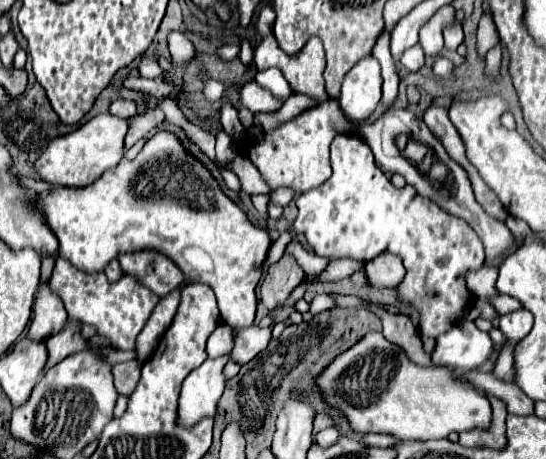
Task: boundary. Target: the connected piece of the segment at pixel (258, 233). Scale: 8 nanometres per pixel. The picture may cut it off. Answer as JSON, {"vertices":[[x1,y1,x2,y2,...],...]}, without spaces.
{"vertices":[[157,130,155,136,151,136,143,150,137,154,137,158,133,160,127,160,123,158,115,170,107,170,101,178,97,178,93,184,85,186,85,188,65,188,65,186,51,186,49,192,45,194,35,194,33,200,31,200,33,208,37,208,41,212,41,216,45,218,47,226,53,230,53,234,57,236,59,240,59,248,61,248,61,258,67,258,75,268,83,270,83,272,103,272,105,266,113,260,113,258,119,258,119,254,125,254,125,252,139,252,139,250,155,250,155,252,161,252,163,256,171,258,179,268,181,272,185,274,185,282,203,282,203,284,209,284,213,290,215,290,215,296,217,296,217,304,219,304,219,312,221,312,221,318,233,326,233,328,249,328,253,324,253,318,255,318,255,304,257,304,257,298,255,298,255,286,259,282,259,276,261,276,261,266,263,266,263,260,267,256,267,250,269,250,269,244,271,244,271,238,265,230,261,228,255,228,249,218,245,216,245,212,223,192,223,188,219,186,219,182,213,178,213,174,209,172,209,168,197,160,185,146,183,142,169,130]]}

